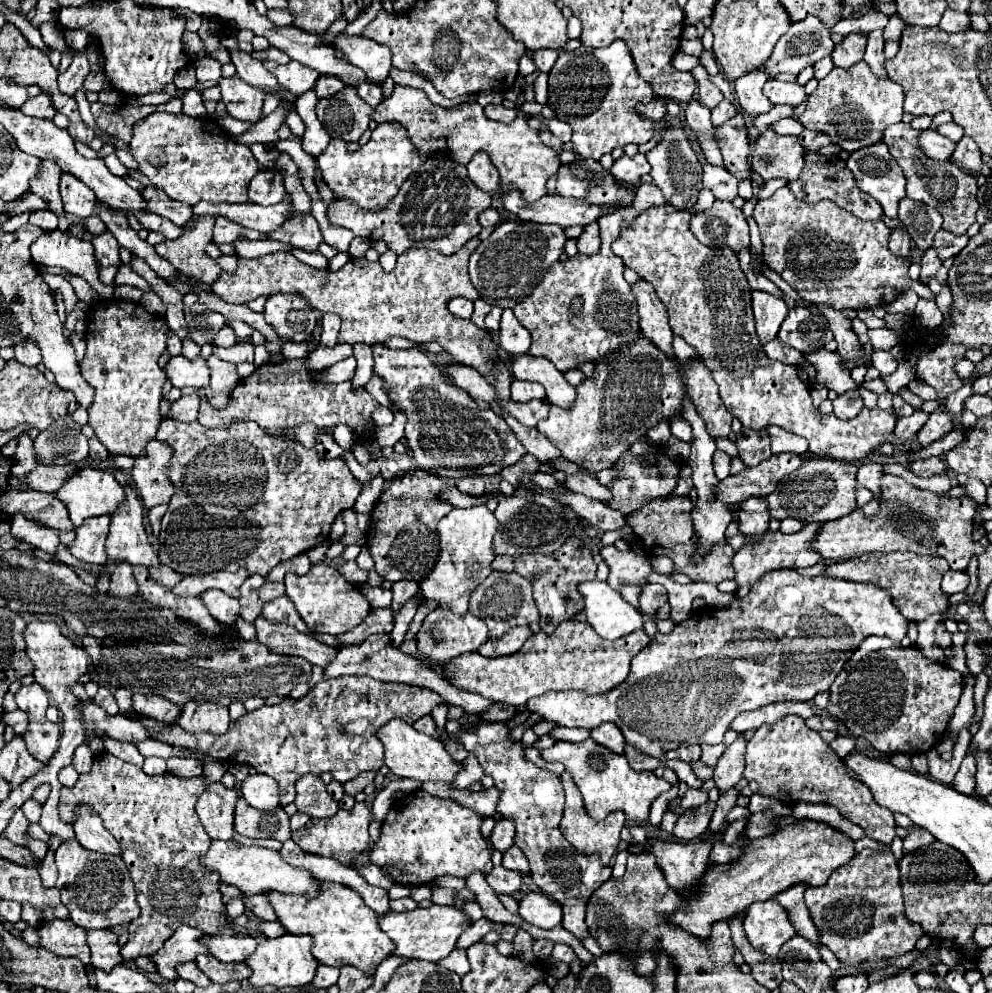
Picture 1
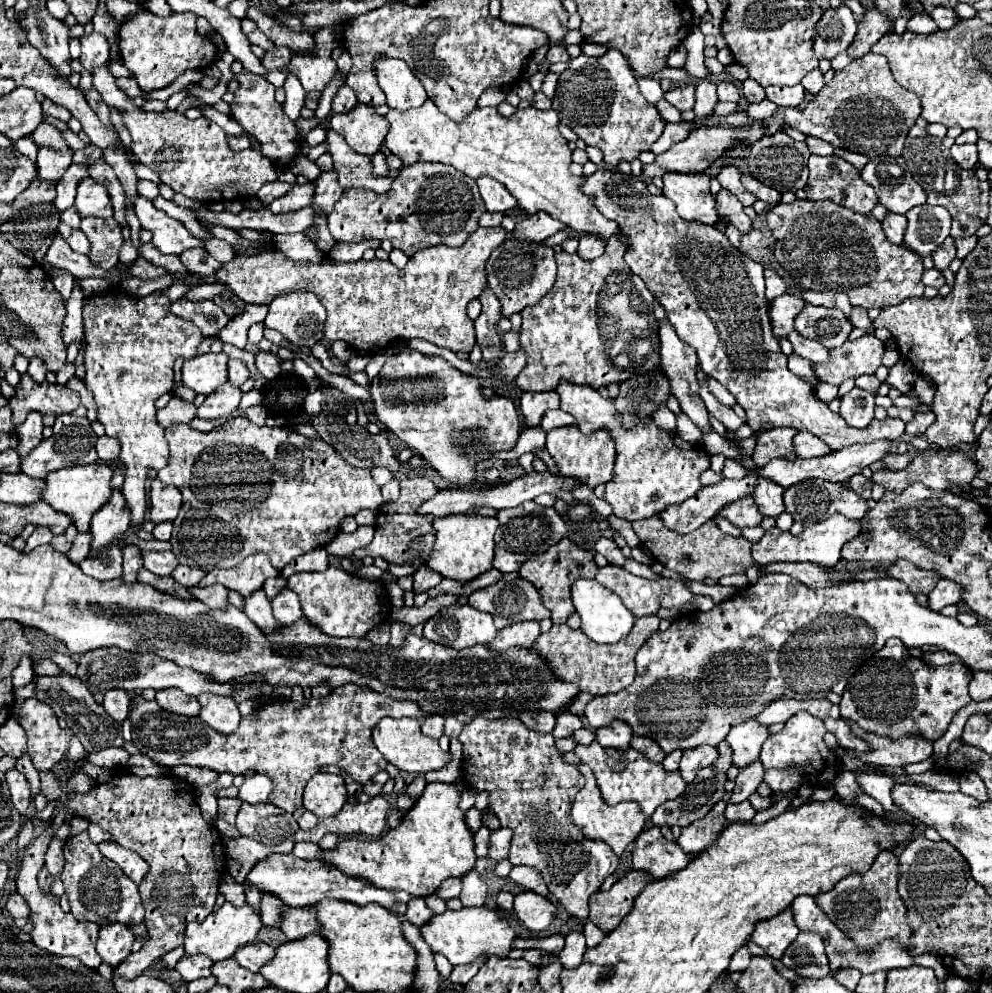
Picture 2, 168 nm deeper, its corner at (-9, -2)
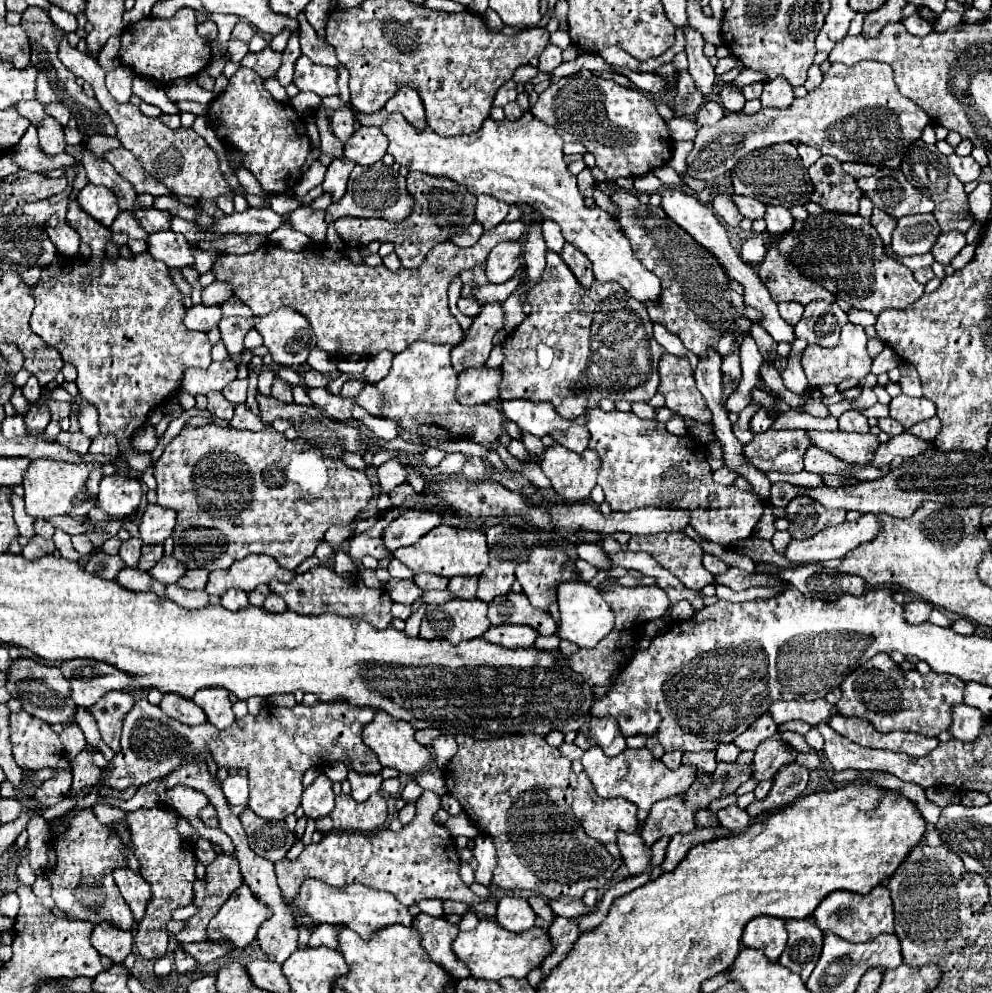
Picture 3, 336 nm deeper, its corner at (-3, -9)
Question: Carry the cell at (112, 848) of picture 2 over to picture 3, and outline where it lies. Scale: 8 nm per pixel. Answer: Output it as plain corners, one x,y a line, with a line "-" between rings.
118,869
114,873
114,879
116,879
116,885
118,885
124,901
132,909
136,923
142,921
144,911
146,911
146,905
150,901
148,883
142,879
142,875
134,873
132,869

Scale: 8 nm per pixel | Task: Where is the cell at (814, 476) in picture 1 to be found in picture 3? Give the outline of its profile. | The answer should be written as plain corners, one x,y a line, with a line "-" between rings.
796,497
786,507
790,521
788,531
794,539
808,539
820,533
826,527
840,525
846,519
844,509
826,509
822,505
816,505
816,501
808,501
808,497

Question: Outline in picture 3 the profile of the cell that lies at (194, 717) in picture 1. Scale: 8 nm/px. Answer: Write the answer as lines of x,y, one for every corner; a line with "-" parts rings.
208,687
208,689
200,689
192,701
196,705
200,705
206,715
208,715
208,721
218,727
218,729
226,729
230,727
236,717
232,713
232,703
230,703
230,693
226,689
220,689
220,687

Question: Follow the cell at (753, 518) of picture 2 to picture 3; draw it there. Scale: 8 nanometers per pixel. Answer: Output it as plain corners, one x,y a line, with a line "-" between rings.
600,407
588,409
590,449
600,457
598,485
606,493
612,511
632,511
640,507
666,507
690,511
690,522
700,537
736,549
742,539
752,537
758,519
762,517
762,501
740,491
736,485
719,485
712,481
712,471
706,461
706,447
696,437
676,437
666,431
664,423
640,419
632,411
606,413

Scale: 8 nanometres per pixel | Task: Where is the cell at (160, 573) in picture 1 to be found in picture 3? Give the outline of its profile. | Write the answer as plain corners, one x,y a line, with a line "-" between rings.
194,569
194,571
188,571
182,579
180,579
180,585
184,589
204,589
208,583
208,571
204,569

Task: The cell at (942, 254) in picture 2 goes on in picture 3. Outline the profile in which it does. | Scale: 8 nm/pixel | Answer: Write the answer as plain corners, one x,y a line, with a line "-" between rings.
948,231
948,233
940,233
940,237
936,239
934,247
932,247
932,255
936,261
948,265
966,245
966,235
960,231

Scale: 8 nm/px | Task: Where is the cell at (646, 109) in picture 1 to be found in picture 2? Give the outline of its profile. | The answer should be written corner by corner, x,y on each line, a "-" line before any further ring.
686,84
686,86
672,88
670,92
666,92
666,100
674,108
678,108
680,112
692,110
694,108
694,84

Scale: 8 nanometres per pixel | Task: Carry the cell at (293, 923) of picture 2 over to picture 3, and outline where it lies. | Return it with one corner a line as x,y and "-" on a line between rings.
320,925
316,927
312,933
310,933
310,941
308,945
310,947
328,947
328,949
338,949
338,929
332,927
332,925

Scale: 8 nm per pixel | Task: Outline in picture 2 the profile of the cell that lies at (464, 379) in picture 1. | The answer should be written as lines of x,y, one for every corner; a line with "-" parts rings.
556,408
556,410
546,410
546,414
542,416
542,422
540,422
540,428
542,430
552,430
552,428
558,428
558,426
570,426
570,424
576,424
574,418
570,414
566,414
564,410

